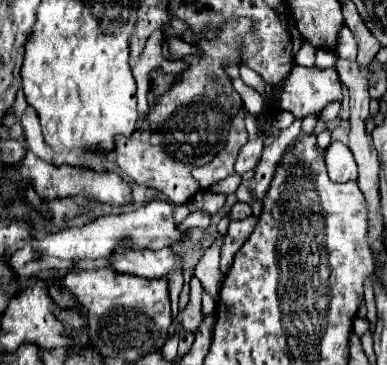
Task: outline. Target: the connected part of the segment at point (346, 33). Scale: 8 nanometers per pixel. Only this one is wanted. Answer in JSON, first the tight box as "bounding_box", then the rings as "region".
{"bounding_box":[336,27,356,60],"region":[[[343,27],[339,33],[336,54],[338,54],[338,58],[356,60],[356,38],[352,36],[352,32],[346,27]]]}

